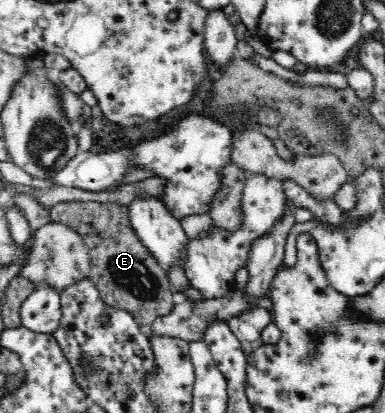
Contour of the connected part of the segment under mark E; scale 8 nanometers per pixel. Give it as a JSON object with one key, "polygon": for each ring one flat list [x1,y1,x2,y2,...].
{"polygon":[[74,201,60,202,50,208,51,220,65,226,72,227,77,231,83,242,88,246,92,265,89,278,98,288,103,302,109,307,123,310,131,314,137,325,146,328,151,325,155,318,169,315,175,306,172,300,174,290,169,283,168,275,165,270,155,261,155,257,141,244,135,229,130,223,129,209,125,205,114,202,80,202]]}

